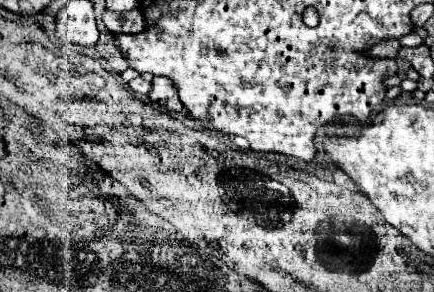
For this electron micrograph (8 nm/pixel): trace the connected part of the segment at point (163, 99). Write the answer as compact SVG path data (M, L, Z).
M154 77L148 97L152 103L168 107L168 111L182 111L182 103L176 95L176 89L172 87L172 81L168 81L166 77Z

